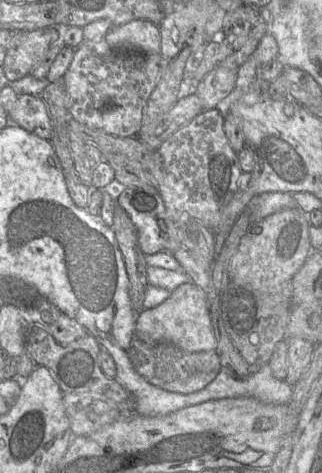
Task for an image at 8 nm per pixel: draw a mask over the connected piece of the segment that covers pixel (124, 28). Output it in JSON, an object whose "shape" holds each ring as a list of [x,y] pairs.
{"shape":[[[133,20],[112,26],[105,36],[114,50],[128,53],[160,53],[161,32],[159,25],[147,20]]]}

